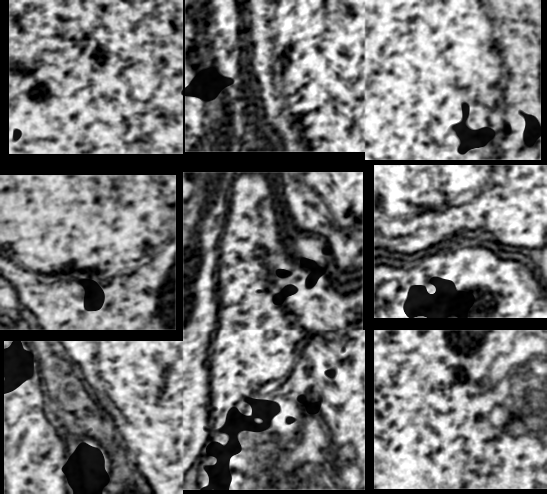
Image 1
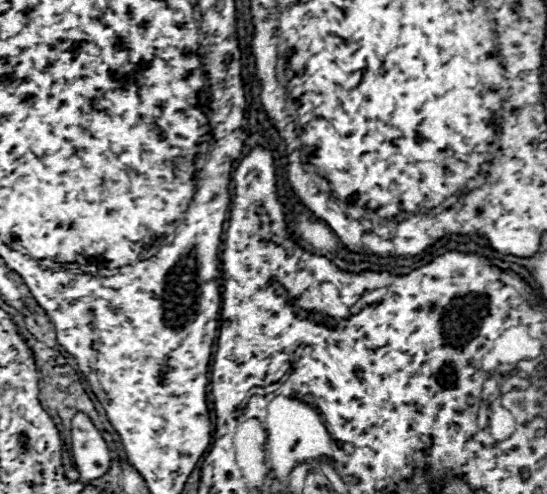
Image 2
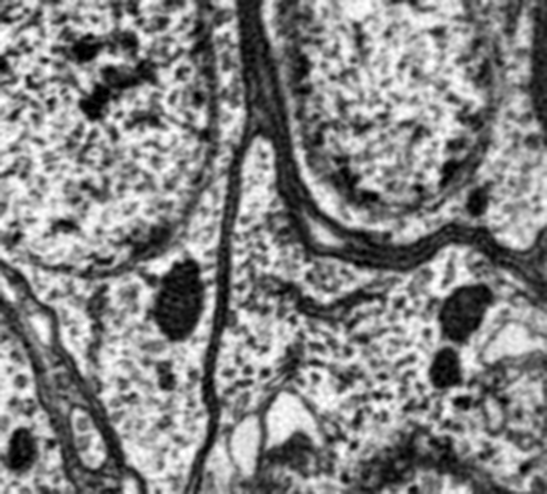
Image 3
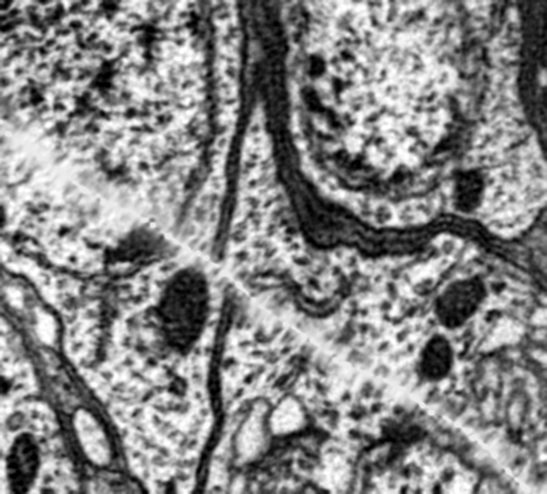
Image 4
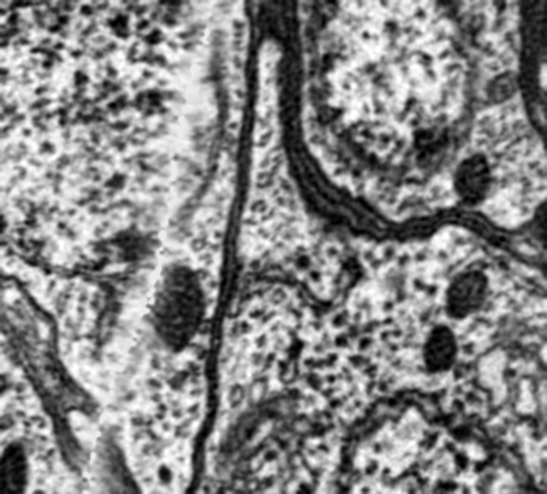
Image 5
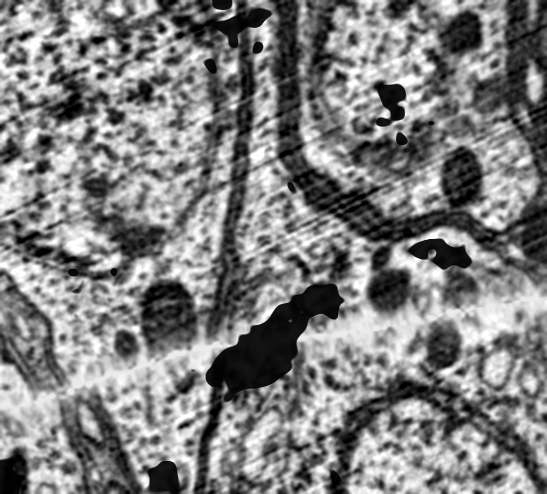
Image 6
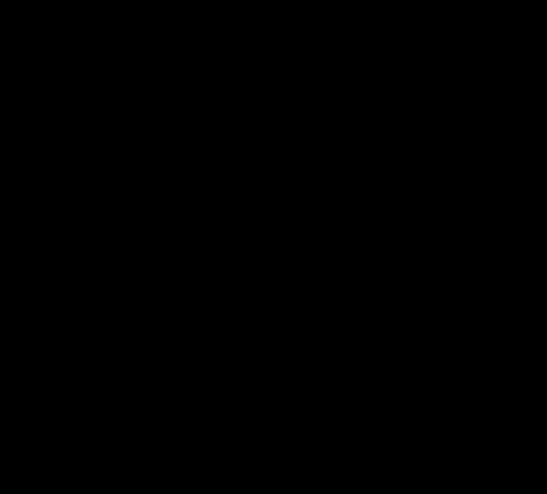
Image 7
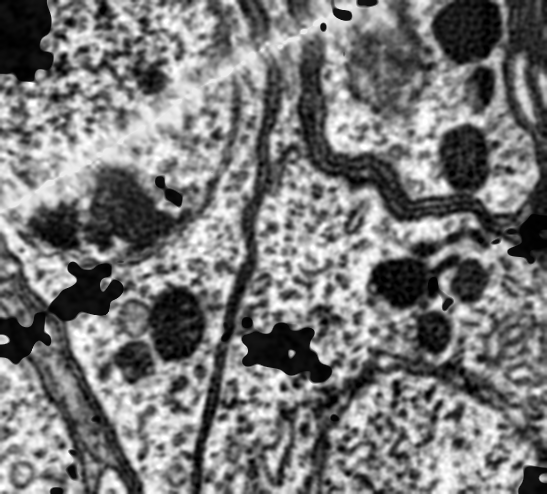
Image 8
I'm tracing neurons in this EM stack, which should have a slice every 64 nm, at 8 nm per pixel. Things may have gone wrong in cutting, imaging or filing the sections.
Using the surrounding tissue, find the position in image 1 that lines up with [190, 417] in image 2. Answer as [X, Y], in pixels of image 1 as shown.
[189, 412]

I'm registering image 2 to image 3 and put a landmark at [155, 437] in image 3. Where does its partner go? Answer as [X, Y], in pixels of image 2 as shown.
[155, 437]

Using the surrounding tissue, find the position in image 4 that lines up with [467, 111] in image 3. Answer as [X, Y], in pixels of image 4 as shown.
[462, 107]

